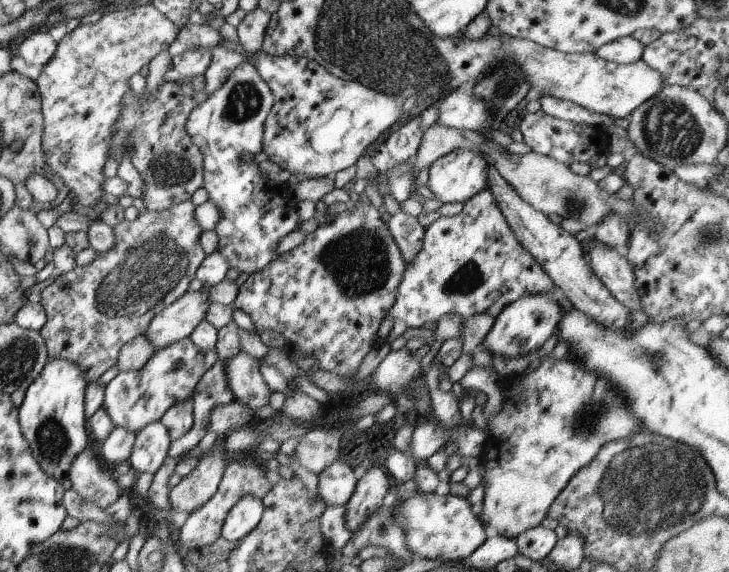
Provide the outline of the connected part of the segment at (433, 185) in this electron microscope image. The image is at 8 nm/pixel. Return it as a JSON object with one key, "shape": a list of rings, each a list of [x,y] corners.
{"shape":[[[459,148],[453,150],[445,156],[437,158],[428,168],[428,176],[426,180],[429,192],[433,194],[435,200],[439,200],[445,204],[449,202],[462,202],[469,200],[476,192],[485,188],[485,180],[487,180],[487,159],[482,153],[483,148]]]}

